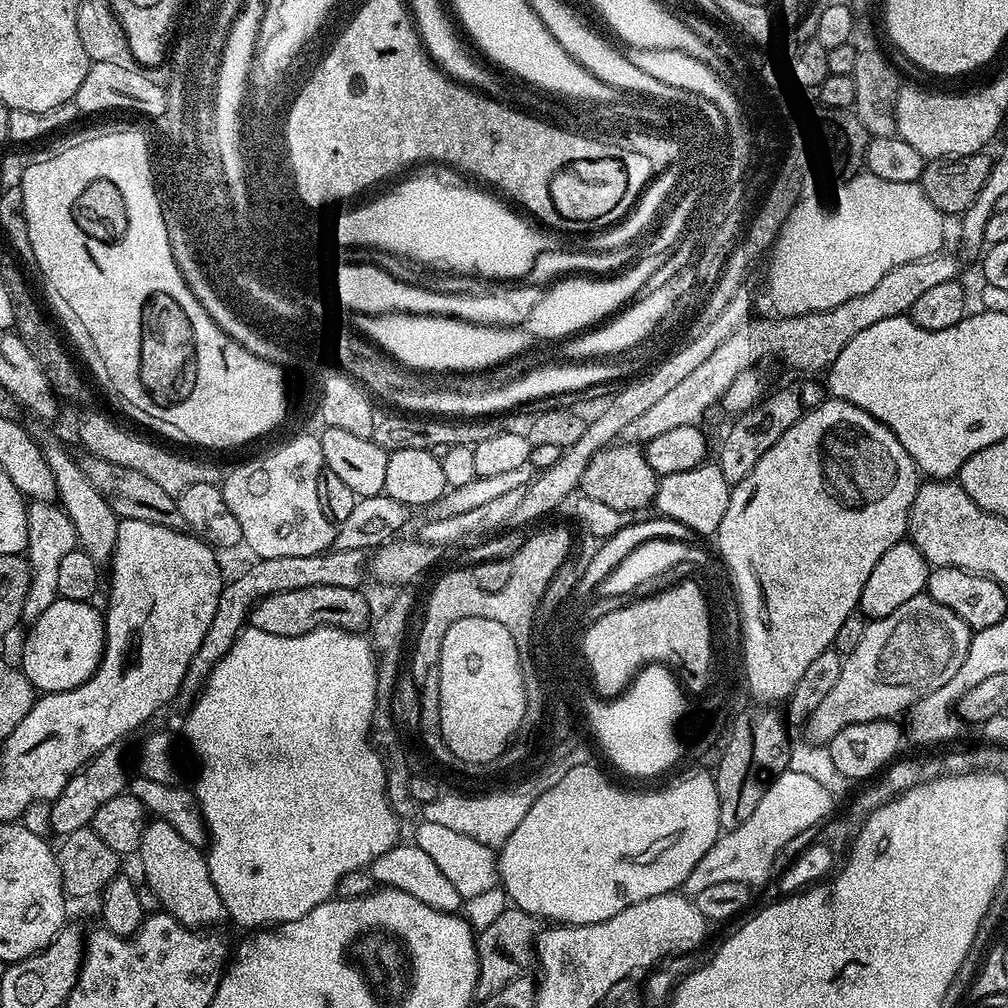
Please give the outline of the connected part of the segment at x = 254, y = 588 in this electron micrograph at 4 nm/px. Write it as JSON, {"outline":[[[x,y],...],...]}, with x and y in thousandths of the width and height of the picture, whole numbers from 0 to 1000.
{"outline":[[[330,543],[324,548],[315,550],[295,550],[293,554],[257,554],[249,557],[243,567],[223,578],[220,589],[216,593],[216,605],[212,609],[212,617],[208,617],[208,625],[204,625],[204,633],[200,633],[200,641],[196,641],[196,649],[188,657],[187,667],[183,671],[184,688],[194,688],[206,673],[211,661],[226,648],[228,641],[247,618],[248,604],[260,592],[284,585],[304,585],[304,581],[339,581],[356,584],[357,578],[363,575],[363,552],[355,546],[335,546]]]}

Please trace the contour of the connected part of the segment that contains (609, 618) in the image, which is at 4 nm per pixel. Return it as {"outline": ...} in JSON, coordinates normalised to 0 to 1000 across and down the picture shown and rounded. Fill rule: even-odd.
{"outline":[[[684,573],[668,578],[668,583],[663,583],[660,587],[651,587],[628,599],[620,598],[613,605],[594,611],[582,620],[584,623],[579,631],[577,646],[582,650],[586,670],[593,675],[596,685],[618,684],[617,680],[625,673],[625,669],[643,664],[644,661],[658,664],[656,671],[661,673],[663,669],[665,675],[668,675],[669,667],[699,668],[699,660],[702,658],[702,627],[695,592],[700,587],[688,576],[689,574]]]}

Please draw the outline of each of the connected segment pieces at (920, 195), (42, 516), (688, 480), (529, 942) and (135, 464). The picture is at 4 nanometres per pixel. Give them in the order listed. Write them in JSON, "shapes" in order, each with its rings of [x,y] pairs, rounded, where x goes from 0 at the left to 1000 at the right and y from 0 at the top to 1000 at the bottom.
{"shapes":[[[[850,173],[834,178],[828,185],[825,194],[818,198],[794,194],[764,247],[766,259],[760,274],[766,280],[766,291],[762,297],[771,314],[823,308],[843,296],[851,296],[851,292],[859,292],[859,288],[867,288],[875,280],[875,272],[887,268],[887,264],[928,254],[936,247],[933,245],[937,242],[938,214],[923,200],[912,182],[883,181],[864,173]]],[[[38,496],[28,500],[28,542],[26,555],[32,569],[29,587],[22,601],[22,611],[31,617],[42,609],[56,594],[58,594],[58,562],[62,562],[62,554],[65,550],[76,547],[75,527],[71,515],[65,511],[63,504],[47,496]]],[[[699,458],[688,466],[676,466],[674,470],[661,470],[654,473],[649,504],[652,504],[650,507],[656,513],[685,522],[691,533],[704,532],[706,534],[710,532],[725,493],[724,481],[720,478],[720,474],[716,474],[713,459]]],[[[504,899],[501,905],[496,905],[480,922],[475,922],[472,929],[472,949],[474,950],[474,964],[472,970],[473,993],[486,990],[498,982],[500,976],[513,971],[516,964],[530,952],[530,930],[533,928],[533,910],[527,909],[514,900]]],[[[99,409],[83,410],[77,421],[77,433],[83,446],[90,452],[113,458],[114,461],[125,462],[126,465],[137,466],[147,474],[156,478],[161,486],[170,492],[181,490],[193,479],[221,481],[223,467],[218,463],[198,456],[190,456],[179,450],[169,448],[147,437],[127,431],[123,426],[113,421],[105,412]]]]}

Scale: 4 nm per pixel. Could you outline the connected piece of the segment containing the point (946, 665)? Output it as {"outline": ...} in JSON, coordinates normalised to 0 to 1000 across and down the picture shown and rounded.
{"outline":[[[920,589],[903,593],[903,597],[891,601],[879,613],[861,615],[851,641],[837,651],[835,669],[831,669],[827,685],[804,708],[801,733],[807,738],[820,739],[839,720],[884,714],[892,711],[892,706],[900,707],[909,695],[931,685],[931,681],[938,681],[954,665],[965,626],[942,601],[927,597]]]}

